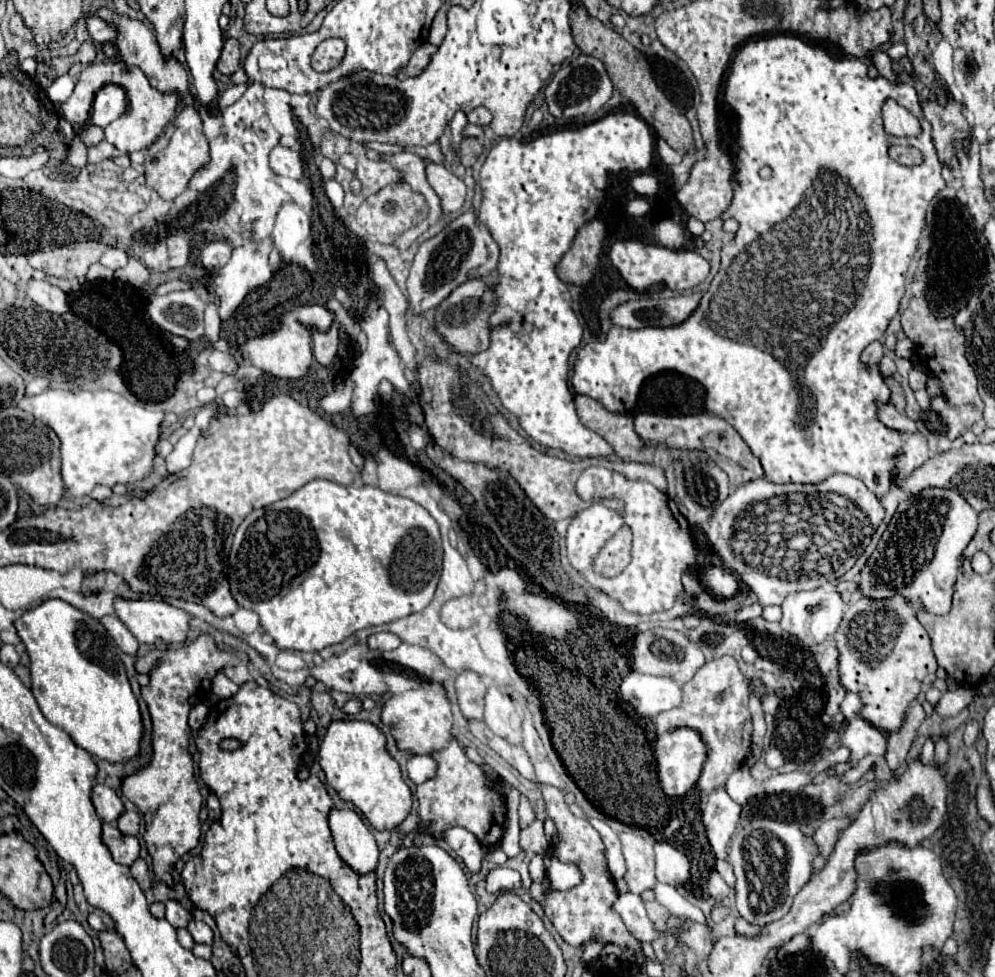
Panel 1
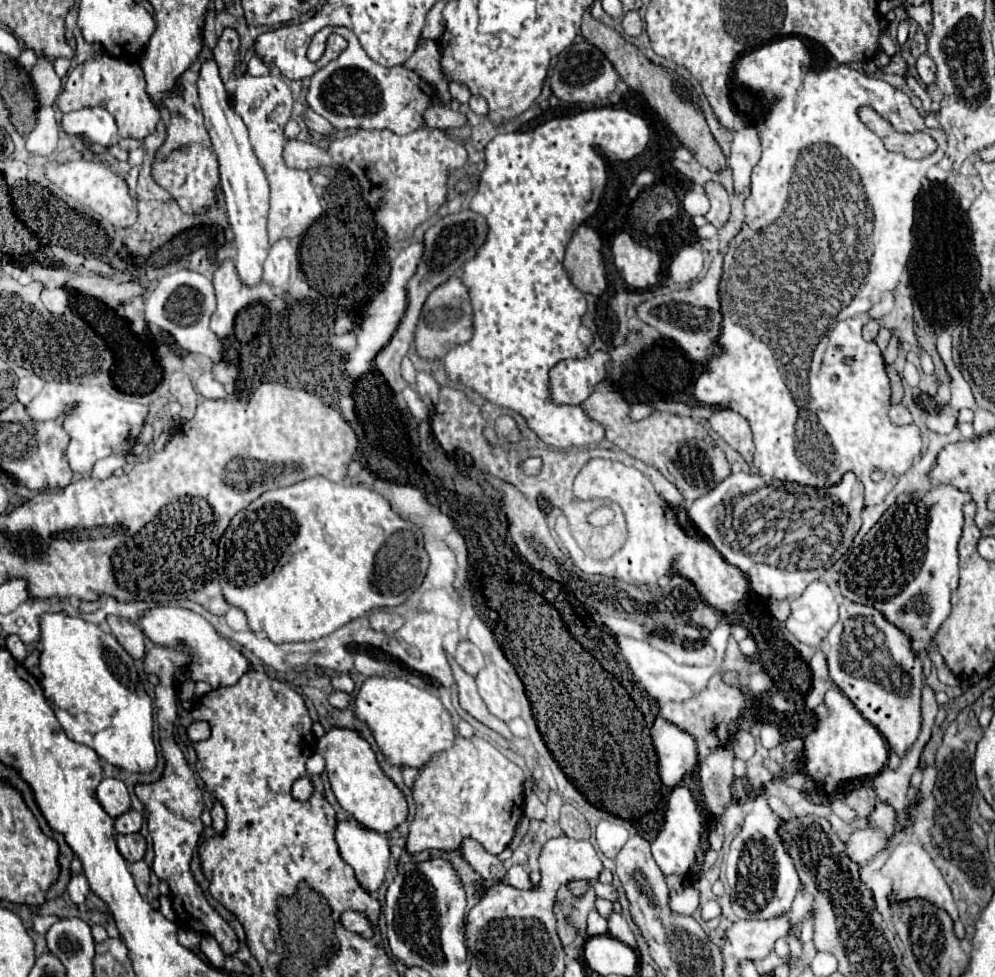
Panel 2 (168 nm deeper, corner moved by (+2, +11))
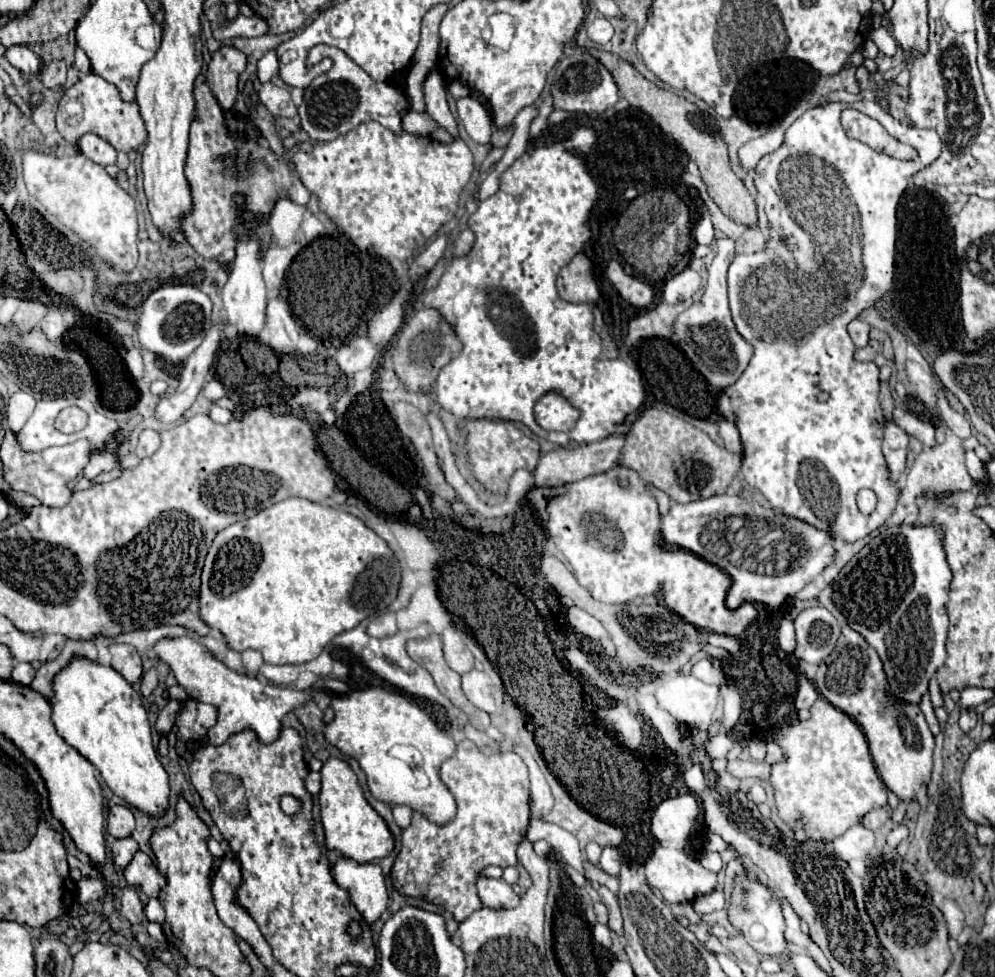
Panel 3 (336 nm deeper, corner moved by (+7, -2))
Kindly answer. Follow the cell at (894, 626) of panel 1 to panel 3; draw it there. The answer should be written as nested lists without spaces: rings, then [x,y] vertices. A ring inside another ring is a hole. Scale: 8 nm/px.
[[[842,627],[836,649],[820,665],[814,685],[820,691],[820,695],[826,697],[834,707],[842,709],[856,723],[860,723],[868,739],[876,771],[884,785],[900,801],[916,799],[918,791],[930,783],[934,735],[928,729],[928,723],[920,707],[902,705],[890,699],[880,657],[860,633],[852,631],[850,627]]]

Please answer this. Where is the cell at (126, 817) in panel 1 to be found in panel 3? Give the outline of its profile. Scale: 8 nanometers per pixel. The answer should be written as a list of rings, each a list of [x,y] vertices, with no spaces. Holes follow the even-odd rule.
[[[126,837],[126,839],[116,839],[112,843],[112,857],[114,857],[114,867],[116,869],[124,869],[134,853],[138,851],[138,843],[132,839],[132,837]]]

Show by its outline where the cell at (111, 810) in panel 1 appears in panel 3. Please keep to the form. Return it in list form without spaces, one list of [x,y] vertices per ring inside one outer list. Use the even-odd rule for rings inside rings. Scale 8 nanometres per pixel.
[[[114,805],[110,807],[110,817],[108,817],[108,833],[114,839],[124,839],[134,831],[134,817],[128,807]]]

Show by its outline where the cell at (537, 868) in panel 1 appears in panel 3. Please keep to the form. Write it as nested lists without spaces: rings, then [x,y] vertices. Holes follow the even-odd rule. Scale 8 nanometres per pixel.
[[[478,877],[478,895],[482,905],[490,909],[512,909],[520,903],[520,897],[504,879]]]

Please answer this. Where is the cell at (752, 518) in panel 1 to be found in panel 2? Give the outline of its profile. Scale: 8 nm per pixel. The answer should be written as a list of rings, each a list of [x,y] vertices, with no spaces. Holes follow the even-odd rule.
[[[737,472],[727,476],[715,490],[705,494],[703,498],[691,502],[687,506],[687,514],[721,552],[721,556],[747,576],[751,588],[765,600],[775,602],[797,596],[815,580],[817,572],[831,568],[849,550],[855,534],[861,528],[863,508],[863,484],[853,472],[843,474],[837,484],[827,488],[813,488],[781,480],[767,482],[759,474]]]

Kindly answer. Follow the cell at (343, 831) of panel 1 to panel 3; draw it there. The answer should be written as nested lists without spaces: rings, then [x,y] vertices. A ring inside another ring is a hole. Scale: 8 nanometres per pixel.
[[[338,859],[334,865],[334,881],[348,891],[350,901],[368,925],[380,919],[388,909],[388,891],[378,863],[360,865],[352,859]]]

